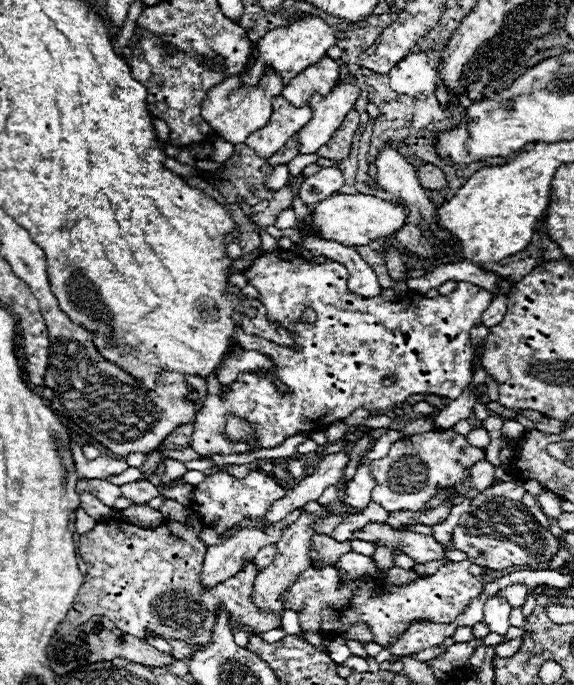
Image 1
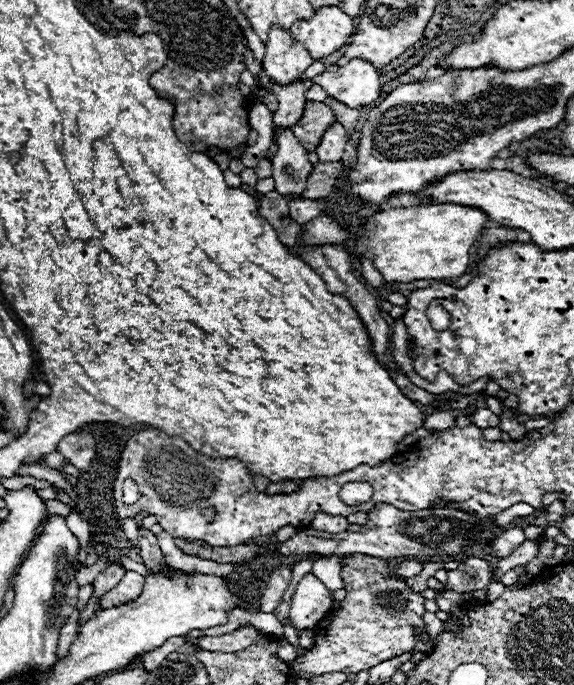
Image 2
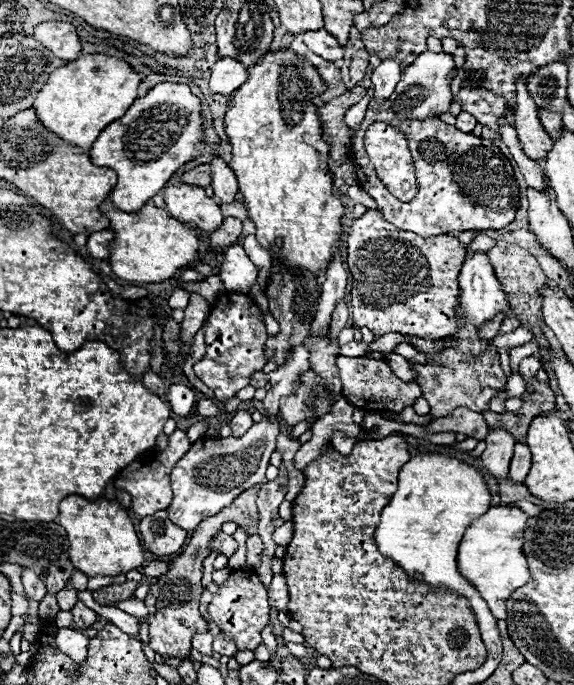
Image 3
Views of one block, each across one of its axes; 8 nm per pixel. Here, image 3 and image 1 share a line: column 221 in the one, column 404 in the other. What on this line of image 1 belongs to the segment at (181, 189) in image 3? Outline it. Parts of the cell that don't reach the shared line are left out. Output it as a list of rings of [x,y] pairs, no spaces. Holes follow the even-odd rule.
[[[334,194],[318,204],[314,204],[312,228],[320,232],[326,240],[338,240],[346,246],[364,246],[372,240],[392,236],[408,222],[408,216],[402,206],[396,206],[388,200],[370,194]]]

